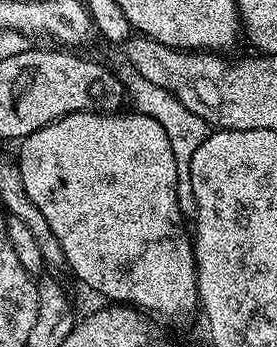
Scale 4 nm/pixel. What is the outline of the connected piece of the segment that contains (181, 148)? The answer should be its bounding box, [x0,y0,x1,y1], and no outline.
[125,73,209,217]

